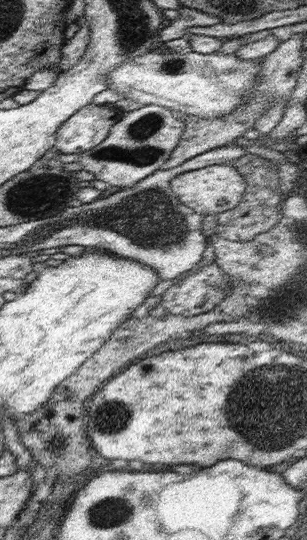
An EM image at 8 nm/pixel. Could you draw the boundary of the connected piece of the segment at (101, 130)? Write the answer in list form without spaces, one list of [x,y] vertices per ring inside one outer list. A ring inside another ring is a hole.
[[[91,102],[61,124],[56,131],[54,147],[60,153],[94,151],[123,115],[124,113],[117,107],[109,107],[109,104],[96,105]]]

